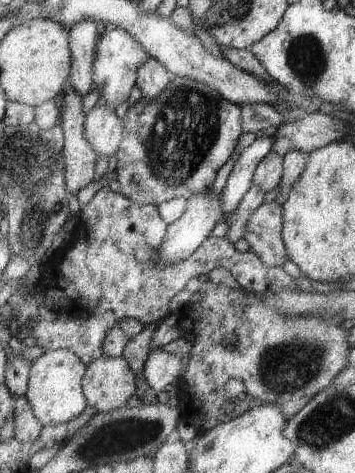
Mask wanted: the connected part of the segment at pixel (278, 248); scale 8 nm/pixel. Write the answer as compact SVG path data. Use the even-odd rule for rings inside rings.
M276 200L263 204L249 220L245 240L250 250L270 267L286 264L288 251L283 239L283 206Z

